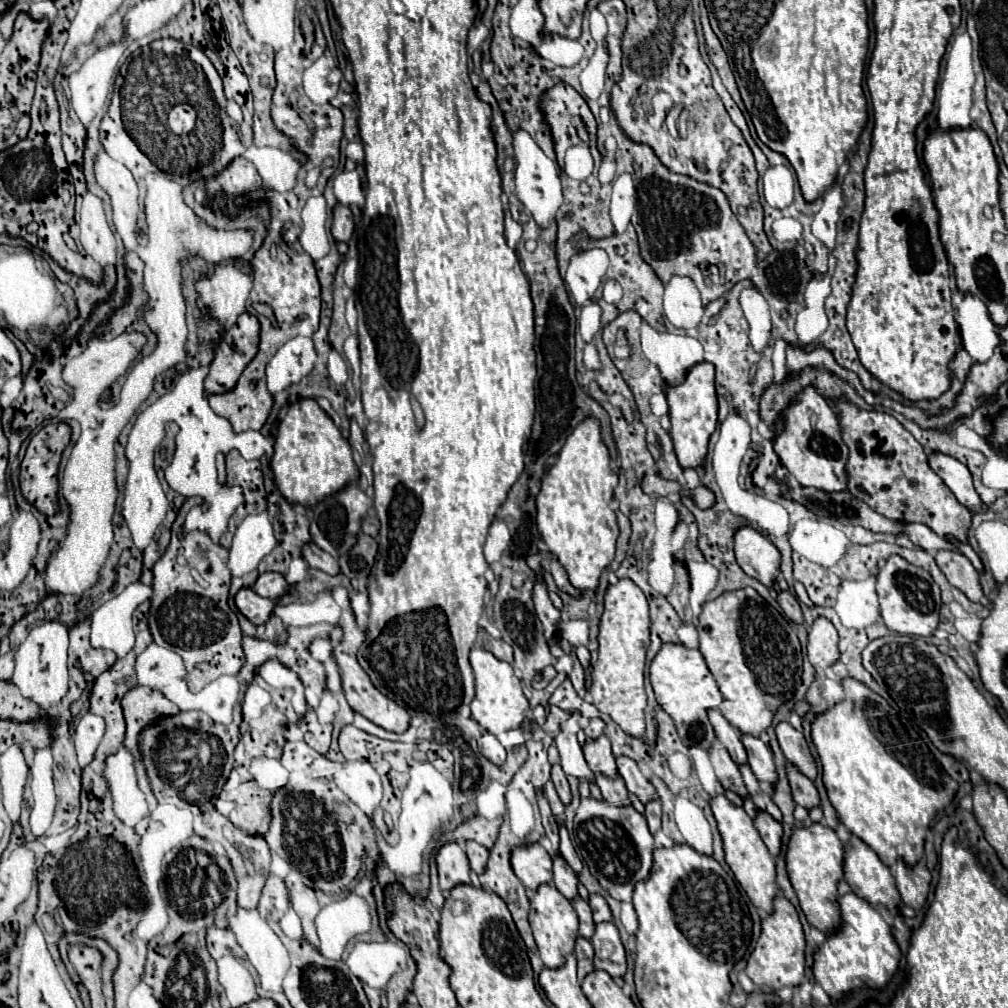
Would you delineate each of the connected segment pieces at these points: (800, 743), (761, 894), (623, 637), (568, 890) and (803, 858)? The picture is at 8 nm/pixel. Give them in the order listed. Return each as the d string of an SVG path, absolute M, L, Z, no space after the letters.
M780 722L774 730L778 736L778 744L780 744L784 756L788 758L788 762L792 762L804 776L814 780L818 770L816 770L814 758L810 756L804 736L798 730L794 730L788 722Z
M716 794L710 798L710 808L718 824L718 832L722 836L724 844L724 854L726 854L726 864L734 872L736 880L748 894L754 906L762 908L764 912L772 910L772 898L776 894L776 870L774 870L774 858L770 856L768 848L764 846L758 830L752 824L752 818L744 812L742 806L736 806L730 802L724 794Z
M628 578L610 584L604 596L604 612L598 624L598 660L592 670L590 696L592 704L610 714L610 718L622 726L624 732L632 736L644 734L644 708L646 708L646 692L644 692L644 662L646 662L646 646L650 644L650 618L648 618L648 602L644 592Z
M554 856L552 858L554 862L554 880L552 884L570 900L574 898L576 894L576 884L578 884L578 878L574 874L574 870L570 870L570 866L566 866L566 860L562 856Z
M812 822L810 826L804 828L794 828L788 840L786 848L788 878L796 890L806 920L820 932L830 930L830 926L838 922L838 906L834 906L834 902L838 898L836 886L842 880L842 858L844 858L844 844L838 840L832 828L820 822Z

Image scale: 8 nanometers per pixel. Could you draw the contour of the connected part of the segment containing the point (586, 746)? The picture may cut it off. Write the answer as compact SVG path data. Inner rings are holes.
M598 736L596 740L586 740L582 744L582 752L584 752L584 758L590 766L592 772L602 772L606 776L616 776L616 762L614 762L614 756L612 756L612 750L610 750L610 740L608 736Z

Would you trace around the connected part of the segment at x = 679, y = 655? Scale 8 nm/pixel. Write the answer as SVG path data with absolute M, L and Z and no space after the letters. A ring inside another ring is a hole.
M674 642L662 644L660 652L650 664L650 682L652 682L658 704L672 716L682 742L686 746L700 746L702 750L710 750L716 738L708 722L706 710L716 708L722 702L722 694L700 650L688 648L684 644L674 644Z

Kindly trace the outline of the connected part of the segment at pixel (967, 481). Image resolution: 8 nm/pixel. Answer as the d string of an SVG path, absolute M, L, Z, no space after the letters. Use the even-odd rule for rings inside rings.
M930 452L928 464L966 508L970 508L972 512L980 512L982 502L972 486L970 472L962 462L958 462L956 458L952 458L948 454L942 454L942 452Z

